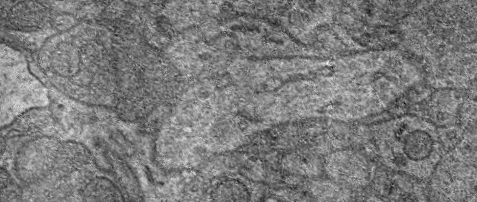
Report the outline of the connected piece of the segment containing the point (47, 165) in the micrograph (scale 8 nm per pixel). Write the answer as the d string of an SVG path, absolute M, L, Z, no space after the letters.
M39 137L23 146L16 158L16 170L25 184L40 179L51 169L61 145L55 138Z

